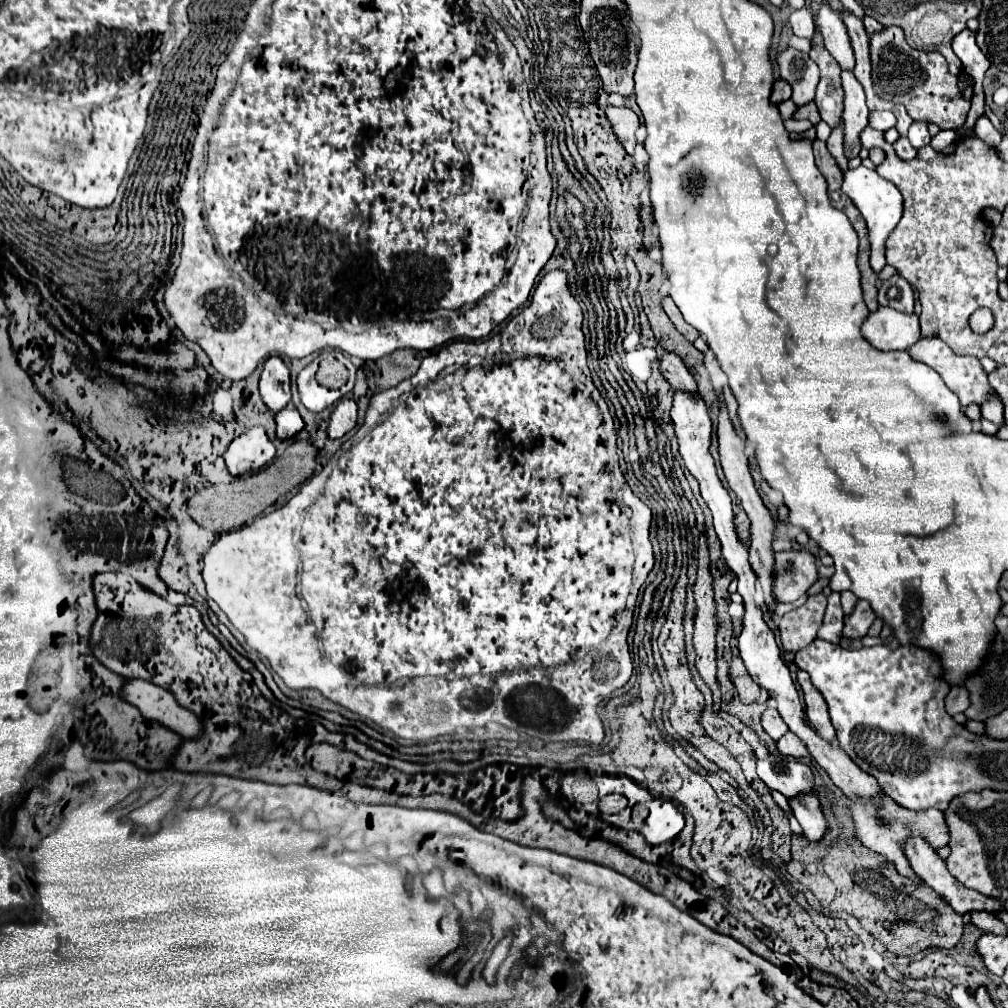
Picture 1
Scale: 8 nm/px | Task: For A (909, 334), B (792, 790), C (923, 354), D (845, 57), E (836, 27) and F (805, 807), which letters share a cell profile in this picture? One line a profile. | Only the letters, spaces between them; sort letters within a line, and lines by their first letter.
A
B
C
D E
F

